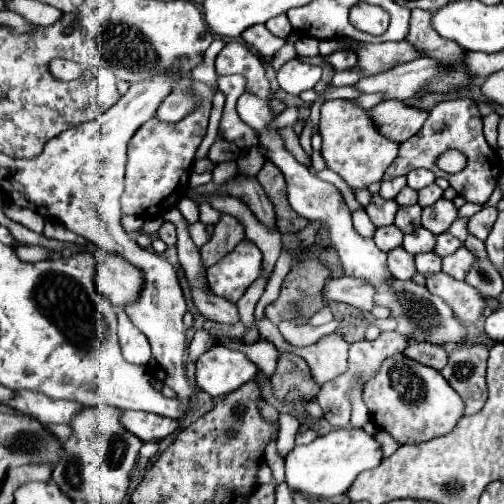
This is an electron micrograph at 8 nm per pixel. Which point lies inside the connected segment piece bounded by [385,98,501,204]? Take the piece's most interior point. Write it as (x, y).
(456, 123)

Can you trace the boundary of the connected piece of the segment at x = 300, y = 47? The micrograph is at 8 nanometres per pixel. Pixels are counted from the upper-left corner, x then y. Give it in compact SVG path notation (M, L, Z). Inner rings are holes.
M303 36L295 42L295 50L299 56L319 56L319 48L317 48L319 40L313 40L309 36Z

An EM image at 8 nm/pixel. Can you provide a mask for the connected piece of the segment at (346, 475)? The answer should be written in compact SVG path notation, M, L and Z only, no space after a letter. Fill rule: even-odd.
M339 428L331 430L325 436L319 436L307 446L295 446L285 458L285 482L289 488L295 488L307 496L333 498L345 494L361 472L377 468L381 460L383 450L375 436L367 434L361 428Z

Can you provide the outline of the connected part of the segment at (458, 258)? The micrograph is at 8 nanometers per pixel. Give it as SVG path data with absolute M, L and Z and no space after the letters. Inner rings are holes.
M461 246L457 252L453 252L453 254L443 258L443 272L447 272L449 276L453 276L457 280L463 280L467 270L471 268L473 260L475 258L471 256L471 252L467 252L467 248Z

